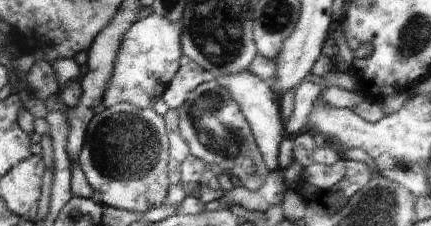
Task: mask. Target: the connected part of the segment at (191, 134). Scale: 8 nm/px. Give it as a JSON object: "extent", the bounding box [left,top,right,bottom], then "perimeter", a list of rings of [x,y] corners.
{"extent":[177,78,270,192],"perimeter":[[[209,78],[198,87],[187,102],[177,109],[177,114],[179,132],[187,142],[191,155],[203,160],[209,167],[236,176],[241,186],[247,188],[249,192],[259,190],[266,183],[270,171],[258,147],[257,137],[238,102],[231,96],[231,92],[217,84],[216,79]]]}

